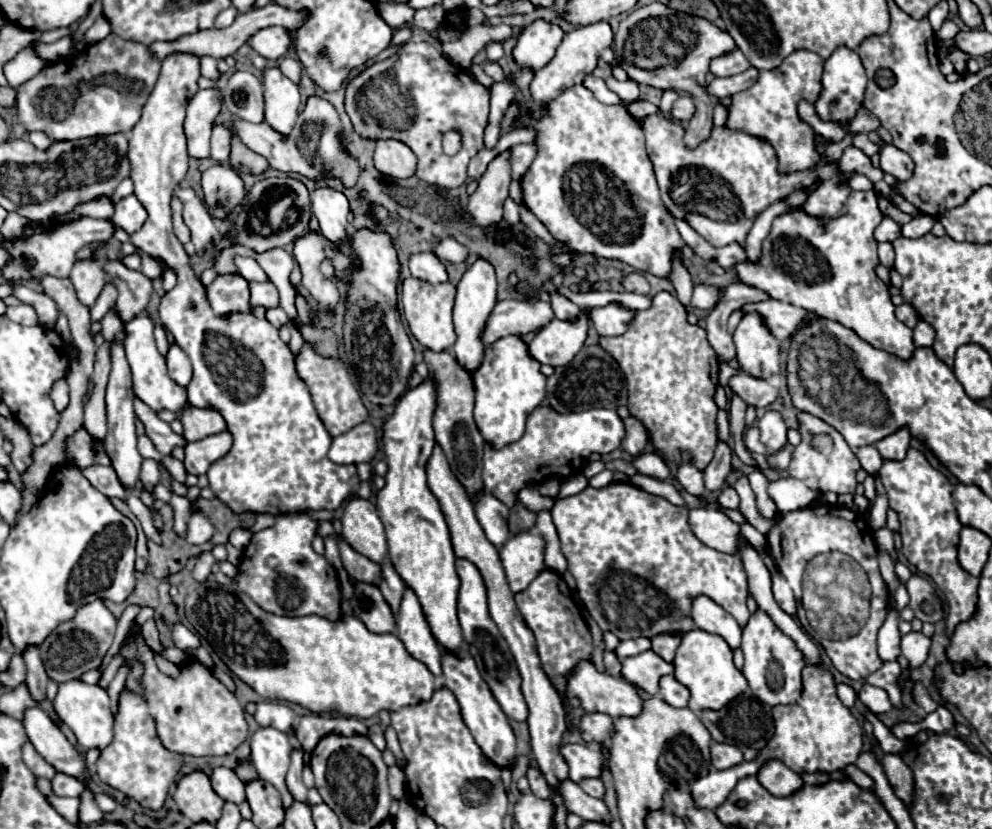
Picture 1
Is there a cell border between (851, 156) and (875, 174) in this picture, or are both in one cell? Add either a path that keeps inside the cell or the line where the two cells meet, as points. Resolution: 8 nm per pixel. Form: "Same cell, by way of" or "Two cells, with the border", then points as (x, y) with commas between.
Same cell, by way of (859, 167)

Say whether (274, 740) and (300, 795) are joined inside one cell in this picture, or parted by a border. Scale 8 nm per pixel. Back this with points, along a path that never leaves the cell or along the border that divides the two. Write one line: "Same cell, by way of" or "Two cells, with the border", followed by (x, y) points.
Two cells, with the border (293, 802), (292, 795), (290, 795), (290, 792), (286, 787), (285, 778), (291, 763), (291, 754), (294, 750)

